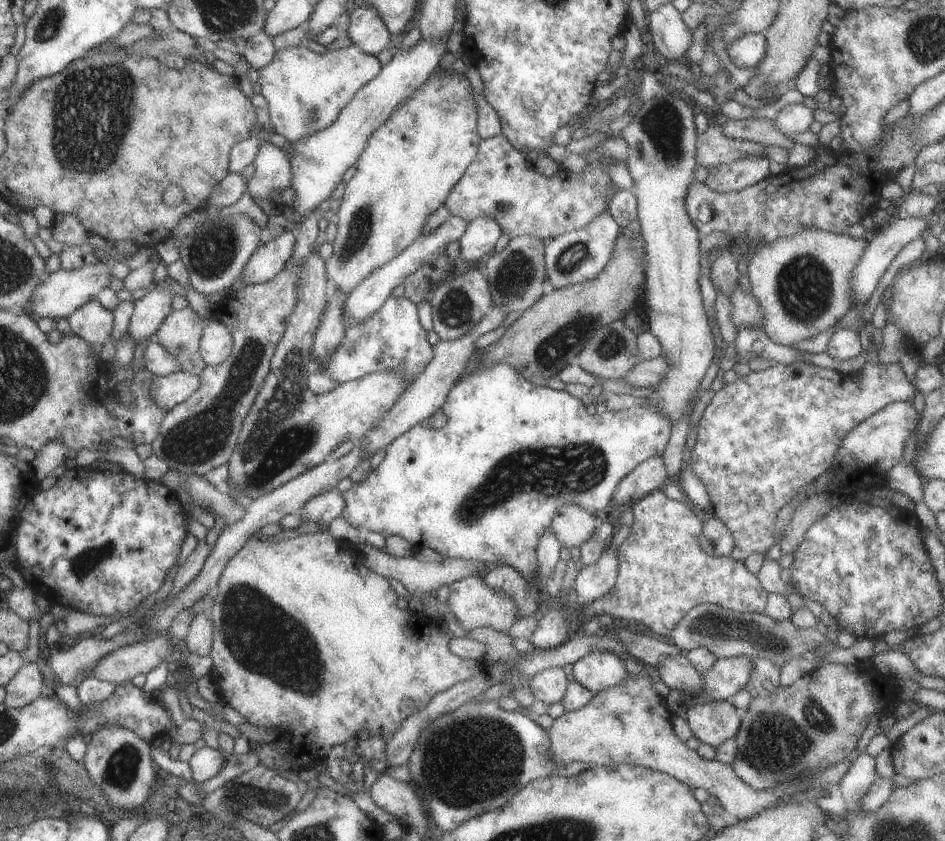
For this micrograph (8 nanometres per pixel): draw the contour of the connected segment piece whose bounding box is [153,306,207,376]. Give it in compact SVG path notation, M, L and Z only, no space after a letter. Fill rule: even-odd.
M187 306L183 310L171 310L155 330L155 340L185 368L185 372L199 376L207 364L199 356L199 338L203 332L203 320Z

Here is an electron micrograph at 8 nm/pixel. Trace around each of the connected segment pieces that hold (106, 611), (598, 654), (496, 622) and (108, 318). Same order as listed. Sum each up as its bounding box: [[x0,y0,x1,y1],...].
[[13,464,187,624],[571,650,629,694],[445,576,521,634],[65,300,113,348]]

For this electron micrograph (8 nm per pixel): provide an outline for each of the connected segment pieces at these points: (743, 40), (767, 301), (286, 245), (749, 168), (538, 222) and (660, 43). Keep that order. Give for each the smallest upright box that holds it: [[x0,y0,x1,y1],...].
[[729,34,765,68],[747,230,869,346],[243,230,297,286],[705,160,769,192],[443,130,629,242],[645,4,693,62]]

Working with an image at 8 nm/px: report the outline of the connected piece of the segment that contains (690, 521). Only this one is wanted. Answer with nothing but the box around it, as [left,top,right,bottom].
[583,490,769,642]

